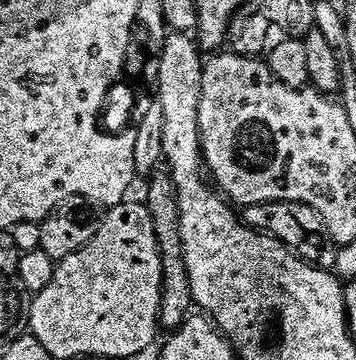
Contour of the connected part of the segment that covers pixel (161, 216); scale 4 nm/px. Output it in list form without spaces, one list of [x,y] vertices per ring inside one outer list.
[[[157,170],[148,177],[143,203],[151,218],[151,230],[155,234],[159,266],[161,267],[161,297],[157,307],[157,323],[162,329],[172,330],[190,315],[193,299],[191,298],[187,270],[183,262],[183,238],[179,238],[179,206],[173,193],[173,183],[168,171]]]

